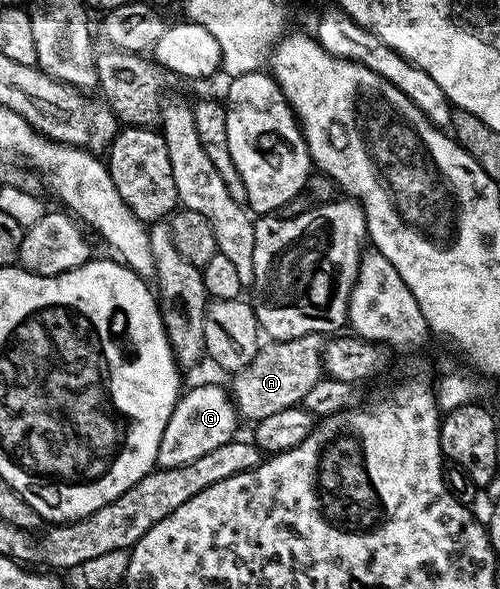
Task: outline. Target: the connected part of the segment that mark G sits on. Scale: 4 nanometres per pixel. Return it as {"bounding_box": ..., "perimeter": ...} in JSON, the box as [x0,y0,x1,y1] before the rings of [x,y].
{"bounding_box":[156,384,241,468],"perimeter":[[[199,384],[180,395],[179,401],[175,404],[173,414],[165,426],[165,434],[161,434],[161,442],[157,446],[156,465],[160,468],[176,468],[185,466],[189,462],[197,462],[204,454],[209,454],[216,446],[225,446],[236,435],[235,427],[241,424],[241,417],[235,411],[235,401],[232,400],[230,391],[219,384]]]}

